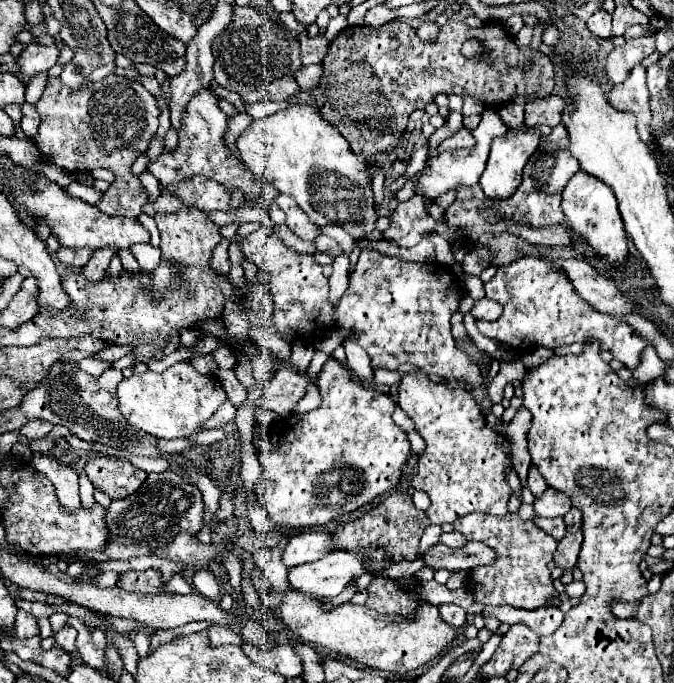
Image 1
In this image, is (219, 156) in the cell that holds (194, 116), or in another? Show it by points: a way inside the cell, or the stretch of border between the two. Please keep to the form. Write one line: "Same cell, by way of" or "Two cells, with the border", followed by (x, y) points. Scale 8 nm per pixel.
Same cell, by way of (201, 140)

